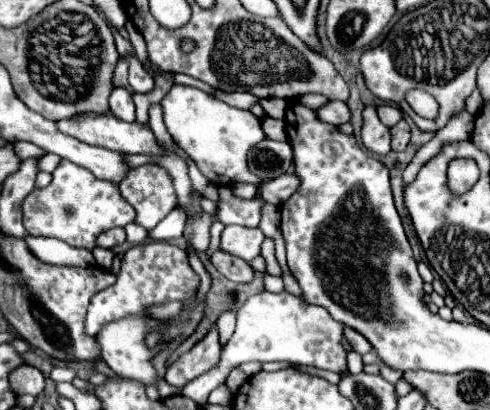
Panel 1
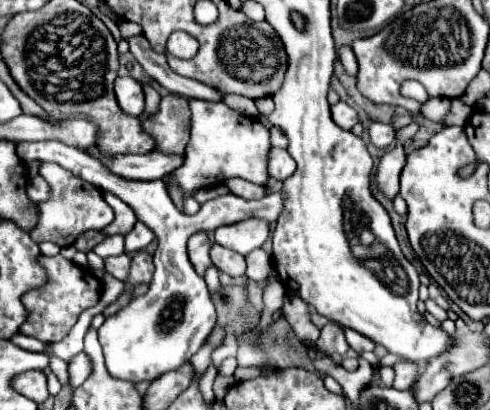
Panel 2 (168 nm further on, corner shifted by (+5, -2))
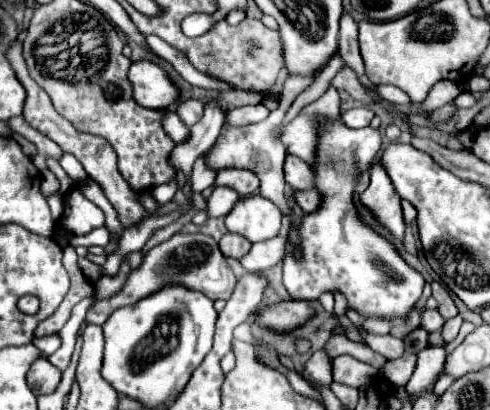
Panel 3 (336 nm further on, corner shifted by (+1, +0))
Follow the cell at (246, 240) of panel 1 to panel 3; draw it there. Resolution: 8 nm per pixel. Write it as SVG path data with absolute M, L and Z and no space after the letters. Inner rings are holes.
M264 196L242 198L226 216L228 232L238 232L246 240L264 242L278 234L282 212Z

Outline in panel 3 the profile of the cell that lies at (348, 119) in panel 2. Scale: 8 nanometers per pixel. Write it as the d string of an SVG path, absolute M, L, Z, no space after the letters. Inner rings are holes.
M352 108L340 114L340 120L348 126L348 128L364 128L370 124L370 120L374 118L374 114L368 108Z

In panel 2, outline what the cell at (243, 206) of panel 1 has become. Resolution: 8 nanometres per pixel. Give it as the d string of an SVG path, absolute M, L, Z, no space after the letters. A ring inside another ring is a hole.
M60 140L22 142L22 146L16 146L16 150L24 162L32 160L56 162L66 170L70 170L74 176L94 184L98 190L112 192L122 202L126 202L136 212L138 220L144 222L156 234L160 244L154 254L156 270L148 286L148 292L144 296L134 296L128 306L120 308L112 316L106 316L104 324L98 328L98 338L104 348L104 360L110 376L134 384L144 380L148 382L158 380L162 374L184 366L202 348L202 344L206 342L216 324L216 310L210 300L204 278L196 274L196 270L190 266L188 260L182 260L182 256L186 256L188 238L200 230L216 230L218 226L232 224L250 216L276 222L276 218L284 208L282 204L284 196L280 192L268 194L260 200L244 200L240 196L226 194L202 204L194 216L186 216L174 206L162 180L142 182L142 180L120 178L112 174L108 166L102 164L100 160L90 158L86 152L68 146Z

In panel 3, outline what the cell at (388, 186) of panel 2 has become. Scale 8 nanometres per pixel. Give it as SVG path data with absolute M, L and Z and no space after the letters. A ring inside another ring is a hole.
M374 162L370 168L370 186L362 192L360 200L376 214L376 218L398 238L404 236L404 220L400 196L394 190L392 180L386 176L382 162Z

